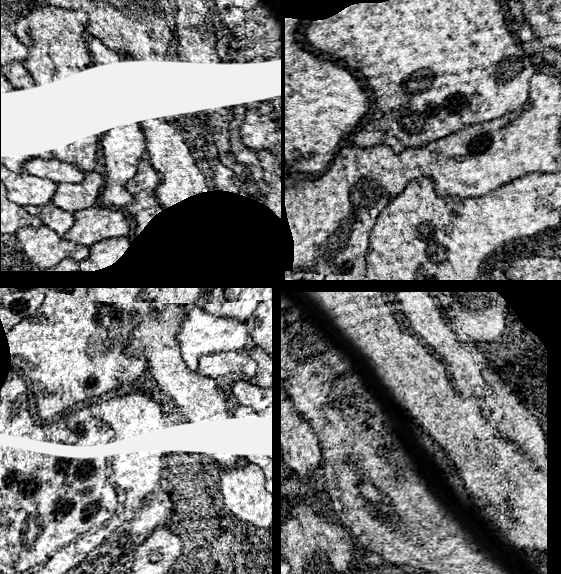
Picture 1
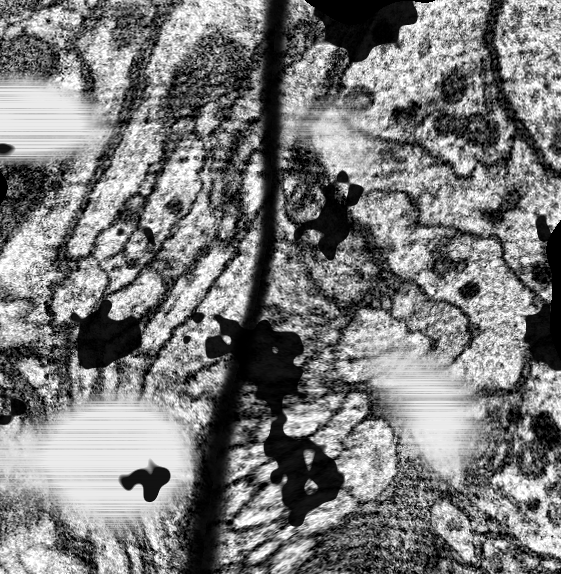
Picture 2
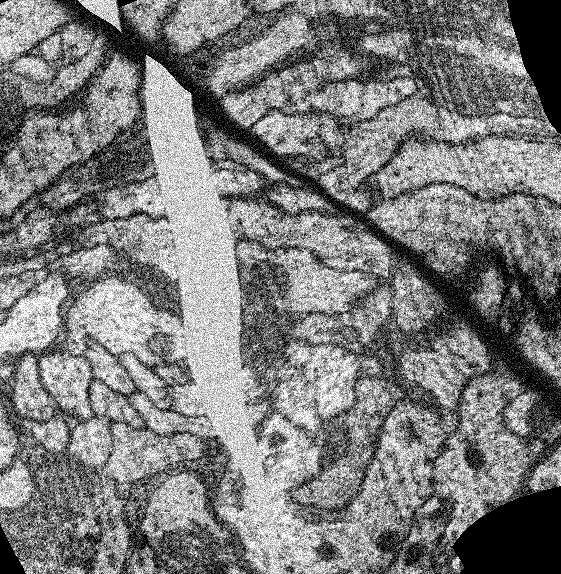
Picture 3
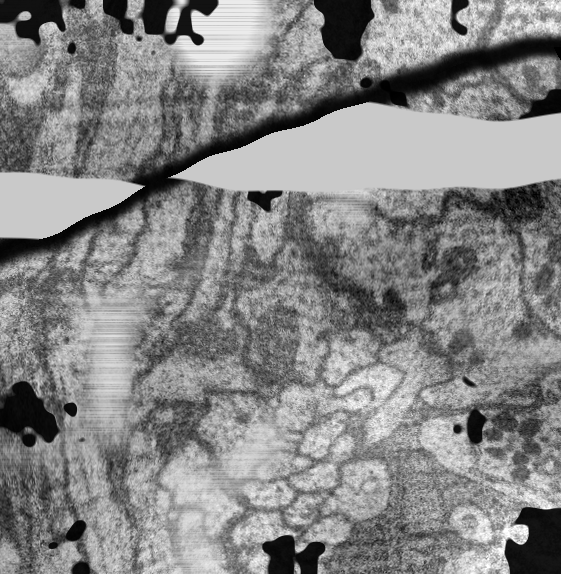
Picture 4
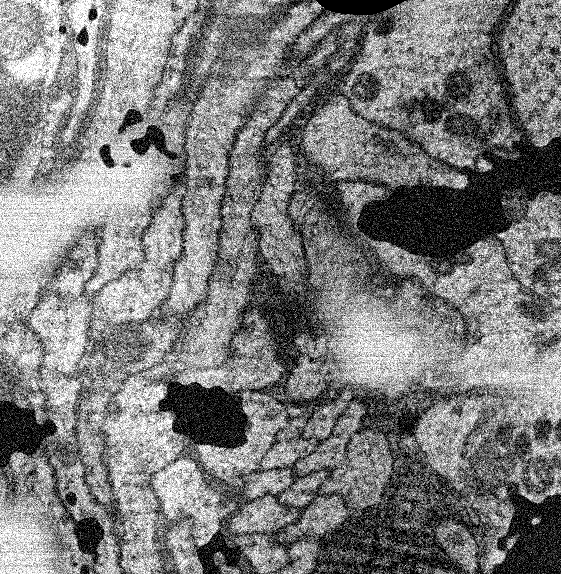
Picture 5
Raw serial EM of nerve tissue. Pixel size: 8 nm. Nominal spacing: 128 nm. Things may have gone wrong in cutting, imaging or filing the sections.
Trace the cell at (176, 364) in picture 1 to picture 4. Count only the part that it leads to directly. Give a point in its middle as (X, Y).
(424, 371)

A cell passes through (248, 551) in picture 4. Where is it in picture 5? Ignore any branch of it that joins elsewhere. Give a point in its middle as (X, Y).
(268, 558)

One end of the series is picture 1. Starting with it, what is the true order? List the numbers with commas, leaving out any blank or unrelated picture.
1, 4, 5, 2, 3

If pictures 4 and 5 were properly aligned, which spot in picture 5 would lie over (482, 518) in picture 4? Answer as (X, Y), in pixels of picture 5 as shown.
(464, 540)

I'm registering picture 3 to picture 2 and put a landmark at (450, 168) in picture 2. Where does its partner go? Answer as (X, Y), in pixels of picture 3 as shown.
(512, 389)

